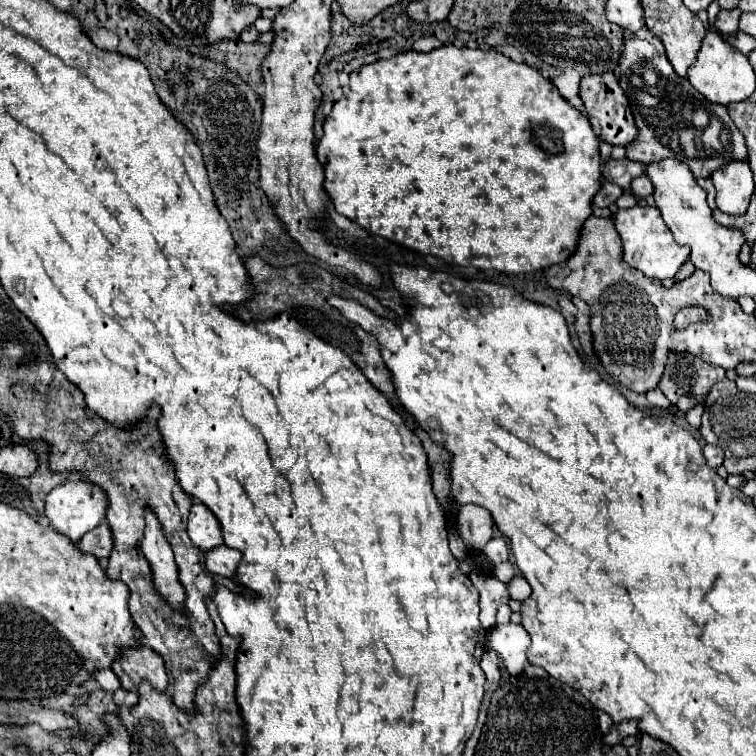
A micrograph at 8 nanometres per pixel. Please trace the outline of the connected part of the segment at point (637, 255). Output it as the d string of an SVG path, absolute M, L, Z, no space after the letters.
M633 206L627 210L619 210L613 222L615 222L615 230L621 236L623 260L629 266L641 270L649 278L655 278L655 280L673 278L677 270L683 266L683 262L689 258L689 248L675 244L671 230L667 230L655 206Z

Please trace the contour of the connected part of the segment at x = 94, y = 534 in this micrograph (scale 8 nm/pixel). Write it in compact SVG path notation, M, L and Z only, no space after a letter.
M101 522L95 530L87 532L81 540L79 540L79 550L81 552L89 552L97 558L101 556L109 556L113 550L113 536L111 536L111 528L107 522Z

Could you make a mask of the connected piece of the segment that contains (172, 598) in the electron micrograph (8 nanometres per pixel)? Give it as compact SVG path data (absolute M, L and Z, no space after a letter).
M149 508L145 510L145 520L147 520L145 538L139 542L139 548L145 554L147 562L151 564L155 592L161 594L161 598L175 610L183 610L185 590L177 578L179 572L173 560L173 550L163 534L163 528L157 516Z

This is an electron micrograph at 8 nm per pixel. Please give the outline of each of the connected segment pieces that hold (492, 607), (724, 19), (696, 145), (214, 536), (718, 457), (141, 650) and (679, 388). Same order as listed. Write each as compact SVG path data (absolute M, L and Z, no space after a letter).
M471 572L469 580L473 582L473 586L479 590L481 594L481 626L487 630L491 626L495 626L495 616L497 616L497 608L501 604L509 604L511 596L507 590L507 584L499 582L497 578L493 578L491 574L479 574L479 572Z
M719 10L719 14L715 16L715 26L721 30L721 34L735 34L739 30L739 16L741 10Z
M641 28L637 32L623 30L623 50L619 58L619 84L625 90L631 110L639 128L639 138L627 146L627 158L639 160L643 164L655 164L665 158L681 160L689 166L689 170L695 174L695 178L709 178L713 170L725 166L731 160L747 160L747 146L743 134L739 134L737 126L731 122L727 114L727 106L707 102L685 78L679 78L669 64L665 56L663 42L651 34L651 30Z
M193 502L191 512L189 512L189 526L187 526L189 538L195 546L199 546L201 550L213 550L215 546L223 544L223 536L221 536L221 526L217 522L217 518L213 516L211 510L207 510L205 504L201 502Z
M703 446L703 456L707 466L711 468L719 468L723 464L723 450L719 450L719 446Z
M147 646L121 650L119 660L115 660L111 668L121 680L121 688L131 692L137 692L145 678L155 686L155 690L165 690L169 684L163 658L159 658L159 654Z
M671 354L671 358L667 358L663 378L659 380L659 390L671 404L675 404L683 394L695 394L695 398L709 394L711 386L723 378L725 370L719 370L717 366L691 358L691 354Z

